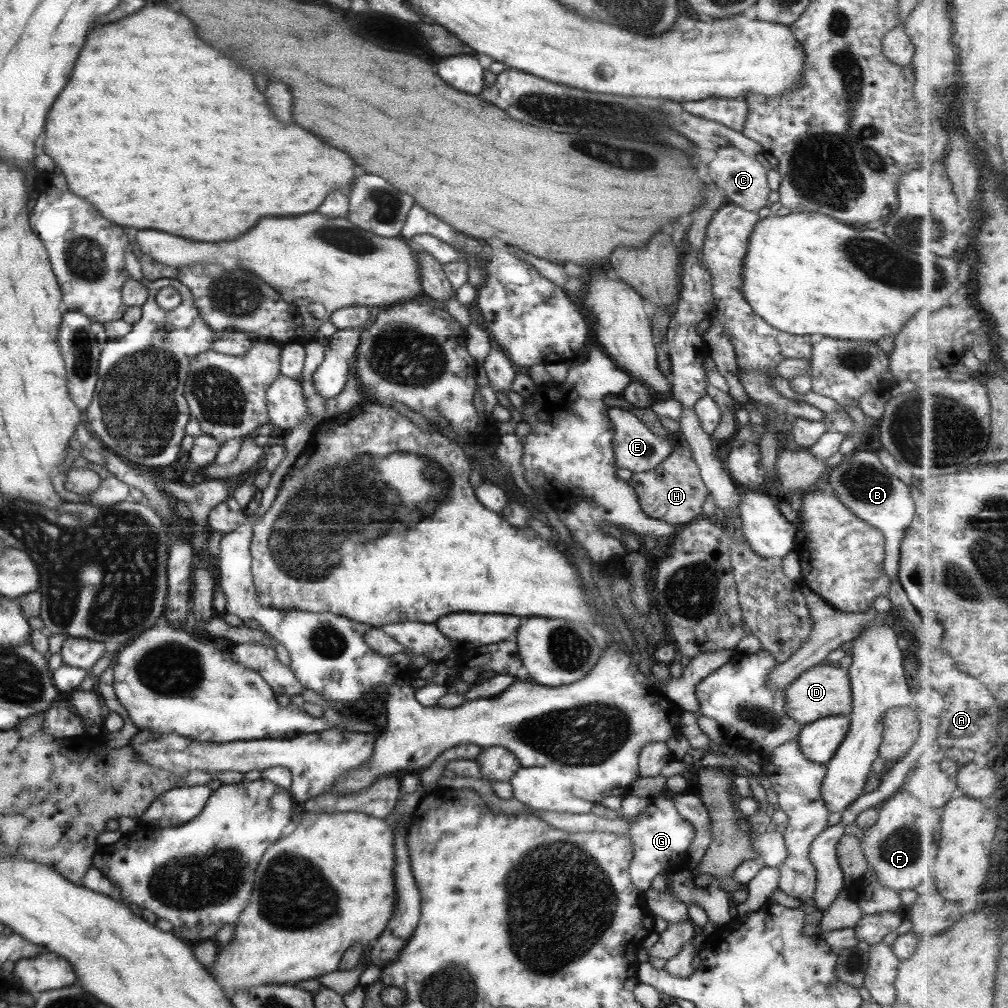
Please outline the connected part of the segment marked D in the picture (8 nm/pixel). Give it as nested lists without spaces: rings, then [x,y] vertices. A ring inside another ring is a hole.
[[[822,663],[813,665],[802,672],[783,689],[783,708],[787,715],[801,726],[811,724],[813,720],[825,716],[849,716],[851,687],[847,670],[834,664]]]

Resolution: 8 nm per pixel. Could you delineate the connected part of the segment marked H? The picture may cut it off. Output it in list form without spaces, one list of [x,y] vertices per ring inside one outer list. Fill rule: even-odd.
[[[680,443],[653,470],[632,473],[628,484],[636,493],[641,511],[647,517],[679,527],[687,525],[702,512],[701,506],[708,495],[702,484],[698,466],[691,457],[691,449],[684,443]]]

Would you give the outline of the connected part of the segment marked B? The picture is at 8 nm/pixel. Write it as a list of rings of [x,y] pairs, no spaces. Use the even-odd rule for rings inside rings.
[[[852,451],[842,456],[838,465],[825,475],[828,486],[845,509],[848,509],[858,520],[883,534],[885,567],[892,570],[898,565],[898,553],[905,529],[913,521],[914,503],[907,486],[899,482],[899,477],[889,472],[875,456],[875,452]]]

